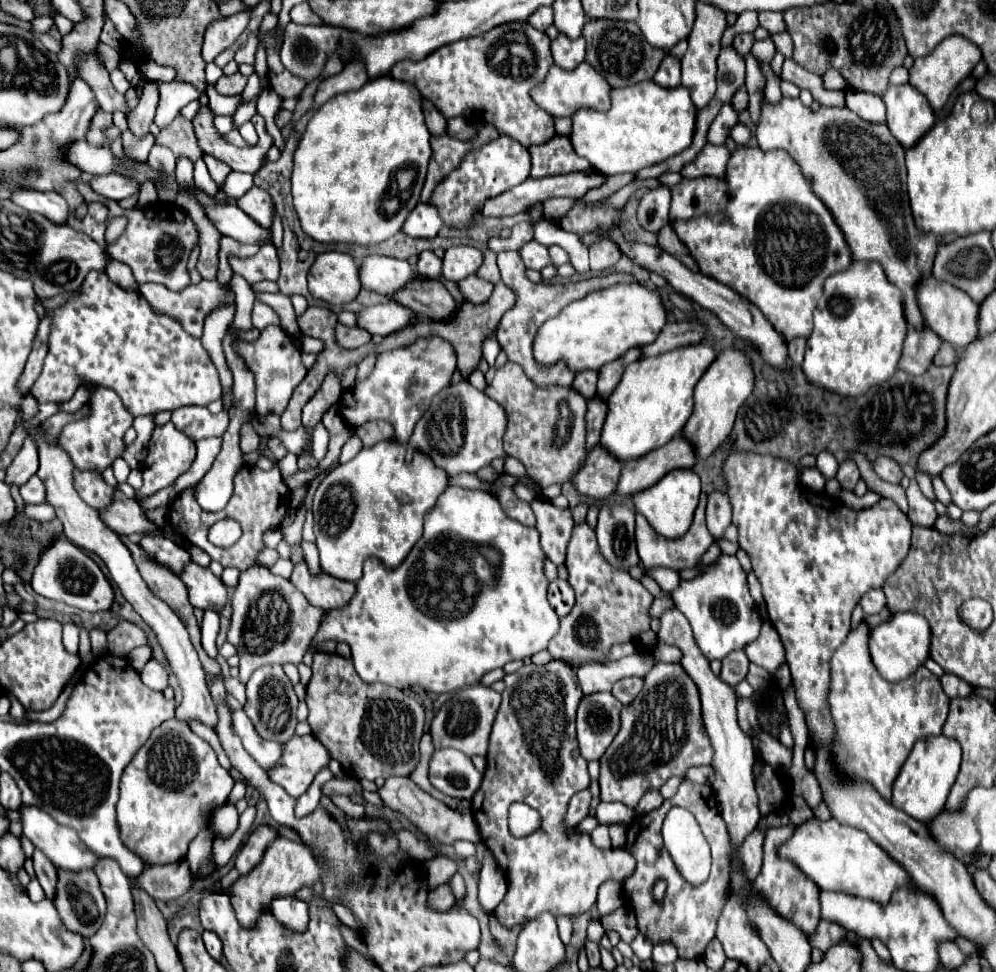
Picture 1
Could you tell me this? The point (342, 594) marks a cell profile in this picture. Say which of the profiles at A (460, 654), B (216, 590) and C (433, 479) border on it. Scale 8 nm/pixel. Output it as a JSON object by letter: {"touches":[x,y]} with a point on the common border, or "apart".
{"A":{"touches":[348,602]},"B":"apart","C":{"touches":[338,578]}}

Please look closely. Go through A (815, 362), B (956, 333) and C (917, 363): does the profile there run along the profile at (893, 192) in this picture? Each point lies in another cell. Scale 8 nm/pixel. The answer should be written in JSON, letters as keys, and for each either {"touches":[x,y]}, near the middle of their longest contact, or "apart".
{"A":{"touches":[889,284]},"B":{"touches":[918,302]},"C":{"touches":[916,328]}}

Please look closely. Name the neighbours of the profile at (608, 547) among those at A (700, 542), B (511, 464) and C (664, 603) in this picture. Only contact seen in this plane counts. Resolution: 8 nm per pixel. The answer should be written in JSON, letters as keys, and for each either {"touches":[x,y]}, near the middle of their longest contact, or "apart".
{"A":{"touches":[635,539]},"B":"apart","C":"apart"}

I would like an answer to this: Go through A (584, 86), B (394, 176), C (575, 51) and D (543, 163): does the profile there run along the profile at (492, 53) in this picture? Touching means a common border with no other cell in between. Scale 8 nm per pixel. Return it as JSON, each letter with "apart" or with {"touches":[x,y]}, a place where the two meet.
{"A":{"touches":[534,100]},"B":{"touches":[408,83]},"C":{"touches":[551,53]},"D":{"touches":[544,142]}}

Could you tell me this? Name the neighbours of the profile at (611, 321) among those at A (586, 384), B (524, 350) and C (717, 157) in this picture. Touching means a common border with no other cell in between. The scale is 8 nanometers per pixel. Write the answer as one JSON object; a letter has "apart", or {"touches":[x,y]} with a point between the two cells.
{"A":{"touches":[585,371]},"B":{"touches":[556,315]},"C":"apart"}

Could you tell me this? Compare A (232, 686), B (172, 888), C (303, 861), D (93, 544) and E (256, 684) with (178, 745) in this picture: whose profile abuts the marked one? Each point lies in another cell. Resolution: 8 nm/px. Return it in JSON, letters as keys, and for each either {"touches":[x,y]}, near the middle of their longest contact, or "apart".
{"A":"apart","B":{"touches":[165,863]},"C":"apart","D":{"touches":[181,722]},"E":"apart"}

